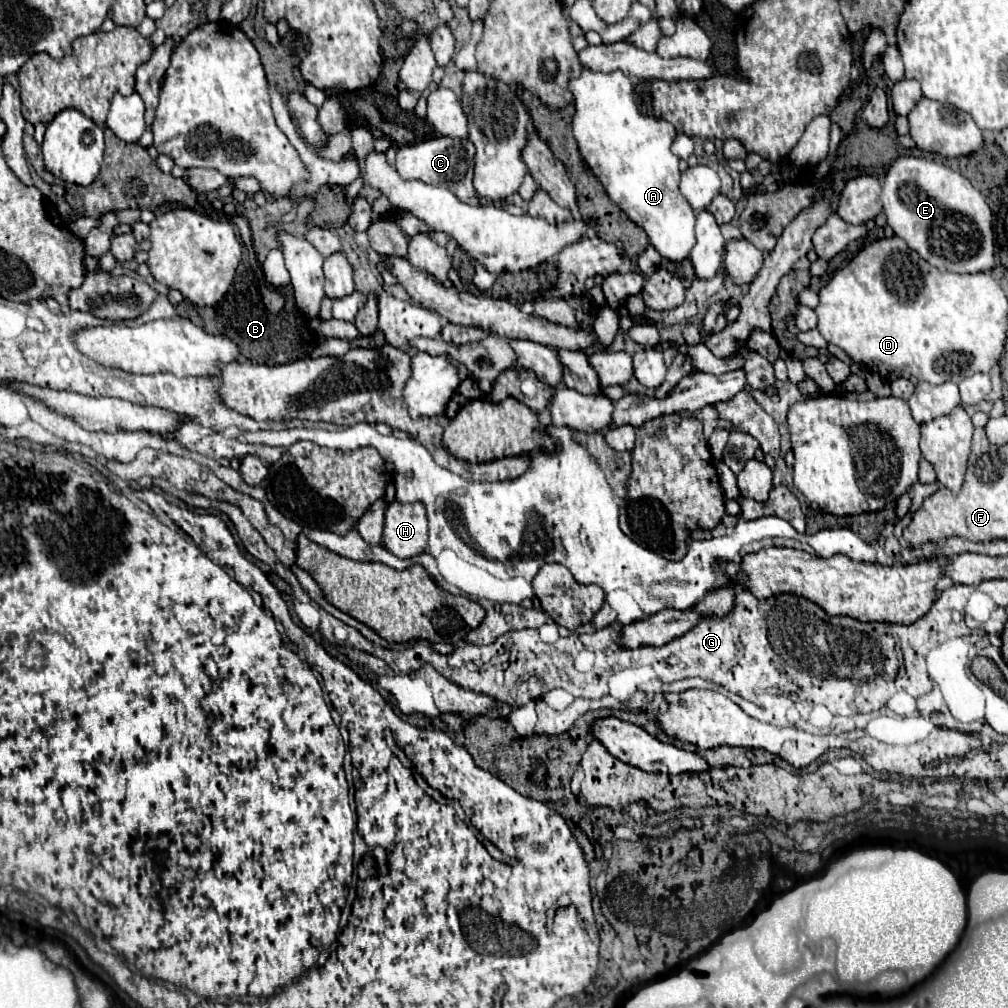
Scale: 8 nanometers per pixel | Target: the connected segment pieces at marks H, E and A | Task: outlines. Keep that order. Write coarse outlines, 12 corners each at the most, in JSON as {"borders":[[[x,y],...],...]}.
{"borders":[[[420,502],[386,508],[382,546],[414,558],[428,542]],[[896,158],[882,204],[938,270],[994,268],[990,206],[960,172]],[[620,70],[570,82],[582,158],[650,244],[690,258],[674,126]]]}

